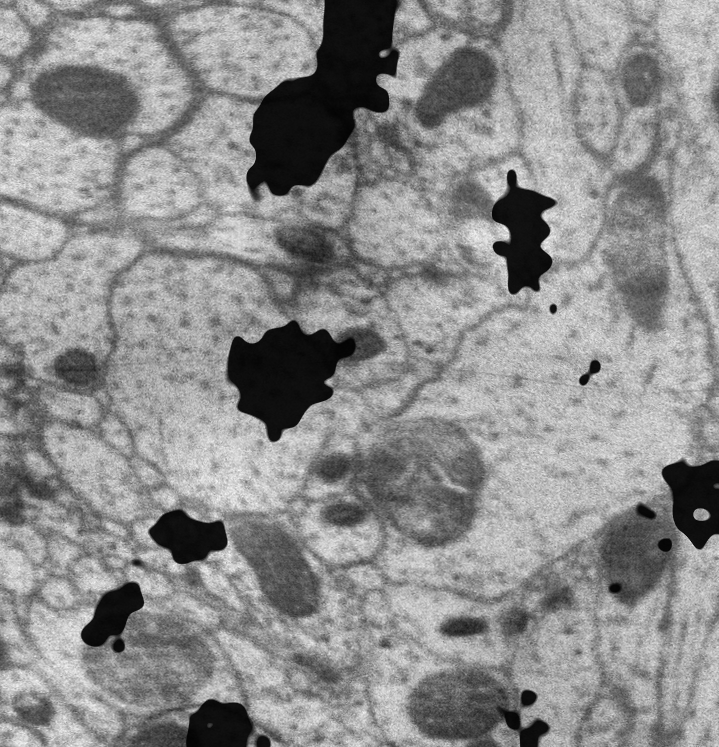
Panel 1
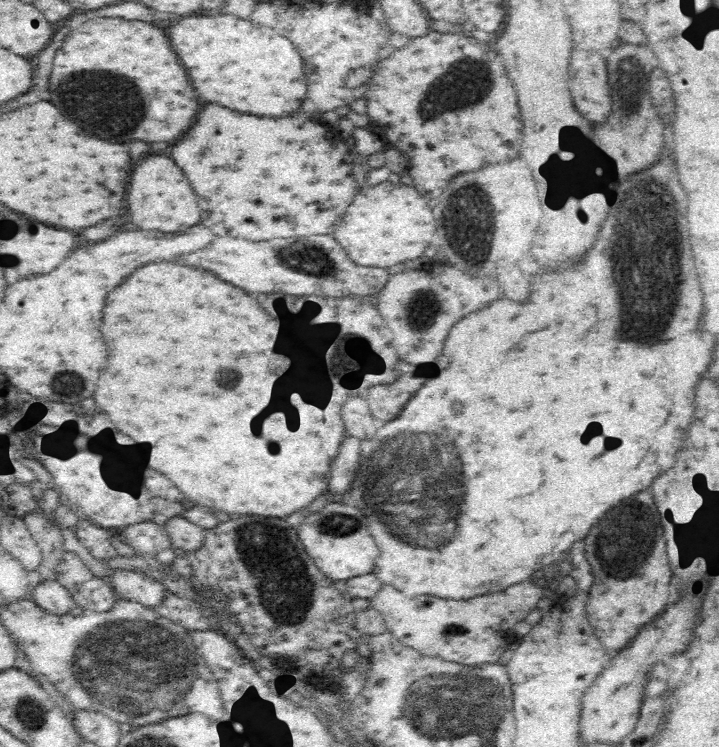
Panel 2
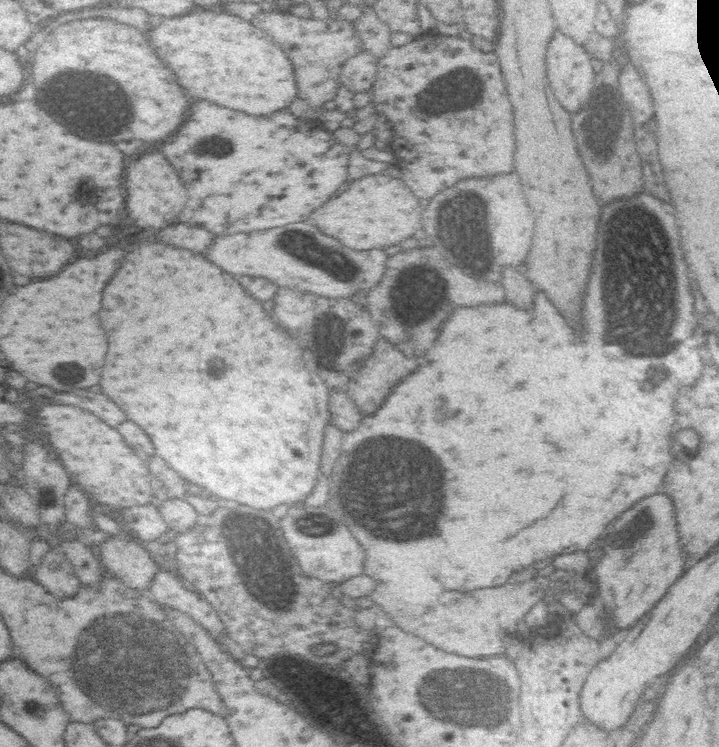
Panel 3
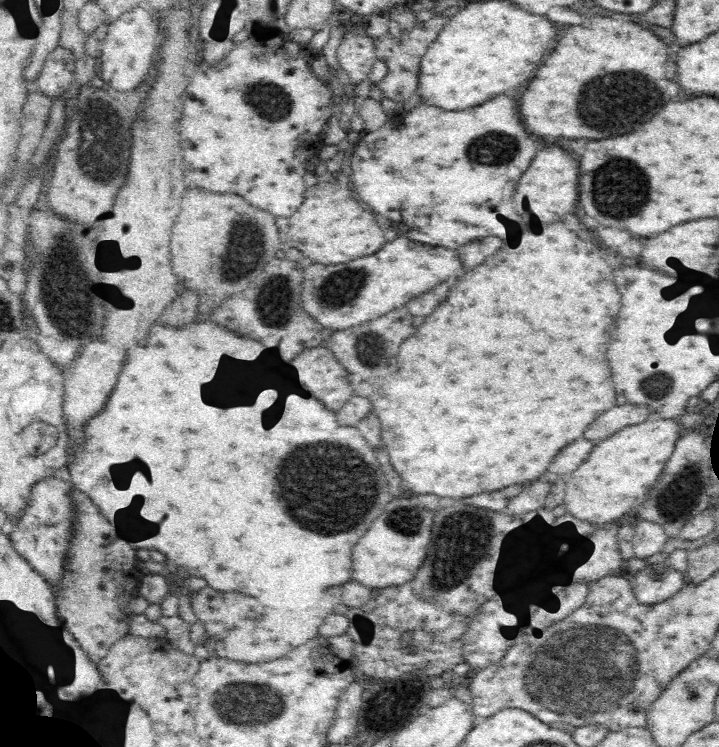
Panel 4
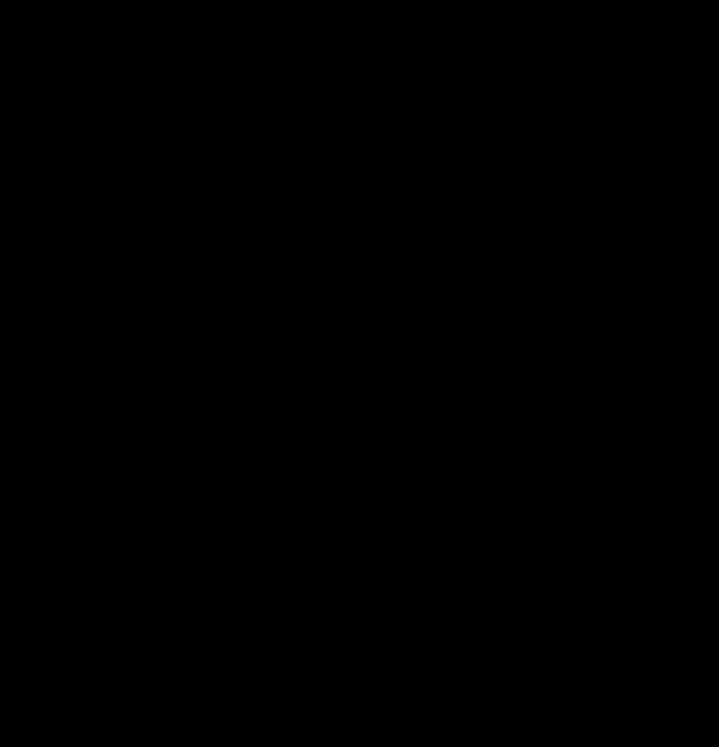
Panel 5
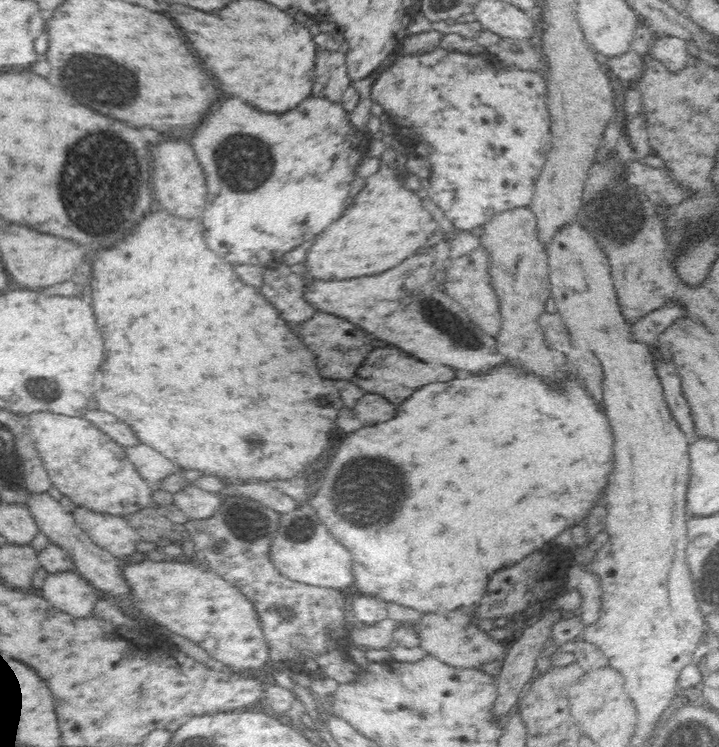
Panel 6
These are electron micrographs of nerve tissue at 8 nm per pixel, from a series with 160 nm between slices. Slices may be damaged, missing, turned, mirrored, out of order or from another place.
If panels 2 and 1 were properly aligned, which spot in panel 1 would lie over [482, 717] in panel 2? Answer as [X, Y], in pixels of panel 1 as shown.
[484, 720]

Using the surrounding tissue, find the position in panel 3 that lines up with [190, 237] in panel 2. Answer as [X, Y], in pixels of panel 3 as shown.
[175, 232]

